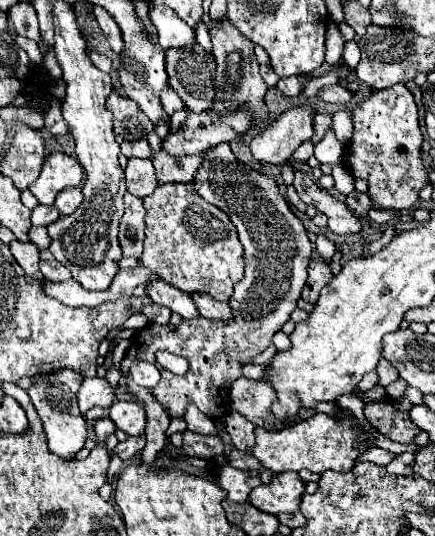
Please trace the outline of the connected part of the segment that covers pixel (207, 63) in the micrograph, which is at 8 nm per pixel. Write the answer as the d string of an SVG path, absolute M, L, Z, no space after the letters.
M196 43L194 49L168 49L166 51L168 83L190 111L202 113L210 107L214 97L214 59L208 57Z

